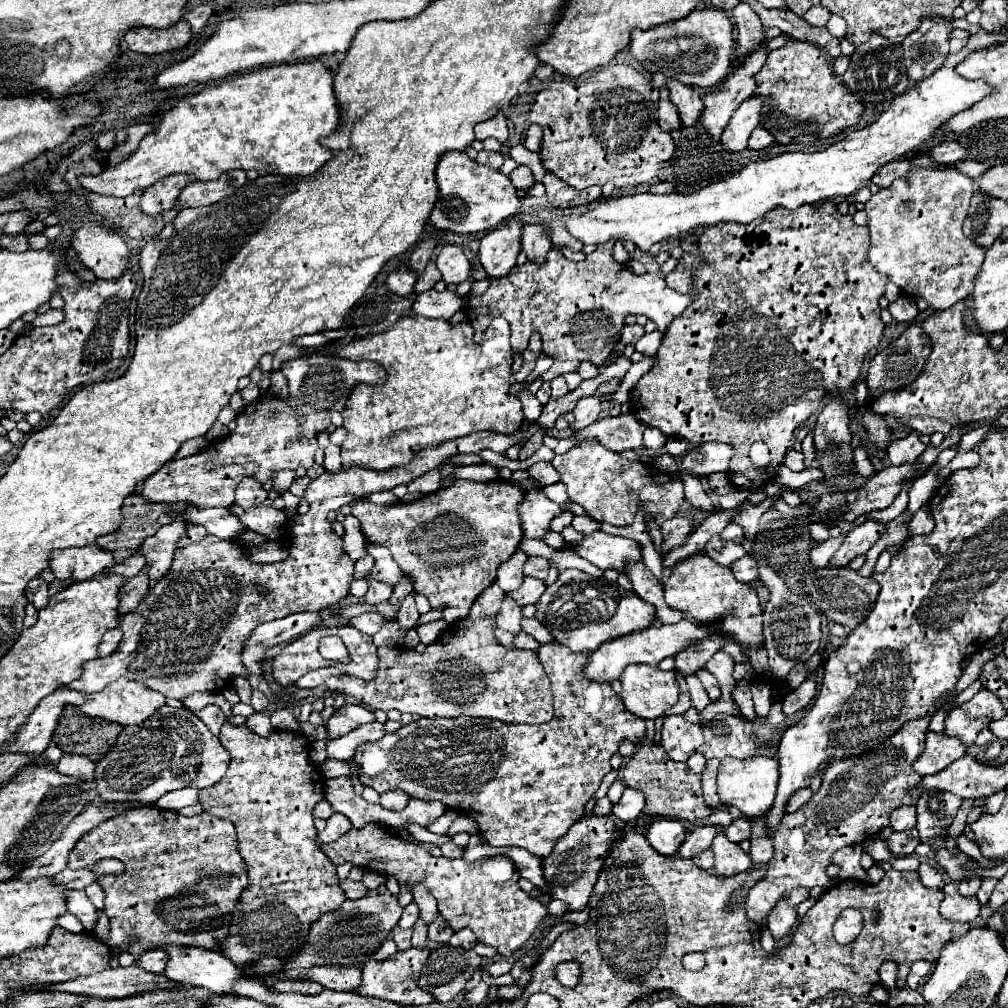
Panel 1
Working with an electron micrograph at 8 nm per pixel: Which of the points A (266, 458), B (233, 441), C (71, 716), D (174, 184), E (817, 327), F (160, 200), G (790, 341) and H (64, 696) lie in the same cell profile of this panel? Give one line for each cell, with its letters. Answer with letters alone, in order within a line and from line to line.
A B
C
D F
E G
H

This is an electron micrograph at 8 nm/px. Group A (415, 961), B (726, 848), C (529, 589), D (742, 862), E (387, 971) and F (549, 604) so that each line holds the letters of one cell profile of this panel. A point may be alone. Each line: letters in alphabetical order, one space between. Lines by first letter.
A E
B D
C
F

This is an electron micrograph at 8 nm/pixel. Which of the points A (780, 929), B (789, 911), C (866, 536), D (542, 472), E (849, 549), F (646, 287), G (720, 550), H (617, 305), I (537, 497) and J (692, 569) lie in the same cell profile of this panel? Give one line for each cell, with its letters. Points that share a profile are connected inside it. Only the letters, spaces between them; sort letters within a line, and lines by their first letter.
A B
C E
D
F H
G
I
J

